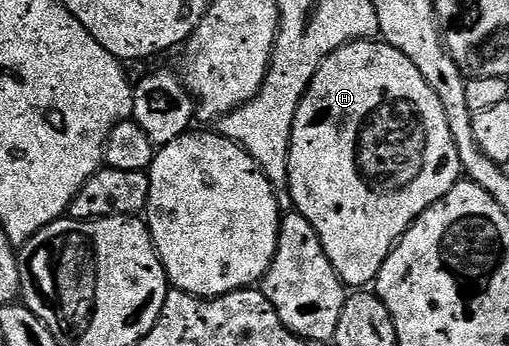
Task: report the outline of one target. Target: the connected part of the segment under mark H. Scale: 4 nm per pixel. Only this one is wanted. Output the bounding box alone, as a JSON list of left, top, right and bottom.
[287,40,463,288]

